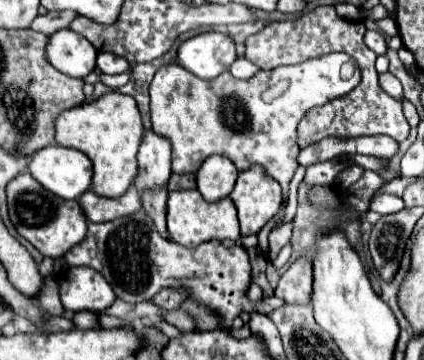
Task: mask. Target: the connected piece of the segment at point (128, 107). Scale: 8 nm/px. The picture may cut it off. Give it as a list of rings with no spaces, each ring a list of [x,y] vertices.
[[[107,92],[93,102],[63,110],[55,118],[55,140],[59,146],[71,146],[85,152],[93,162],[93,190],[107,198],[119,198],[137,176],[137,150],[143,138],[143,124],[133,96]]]

